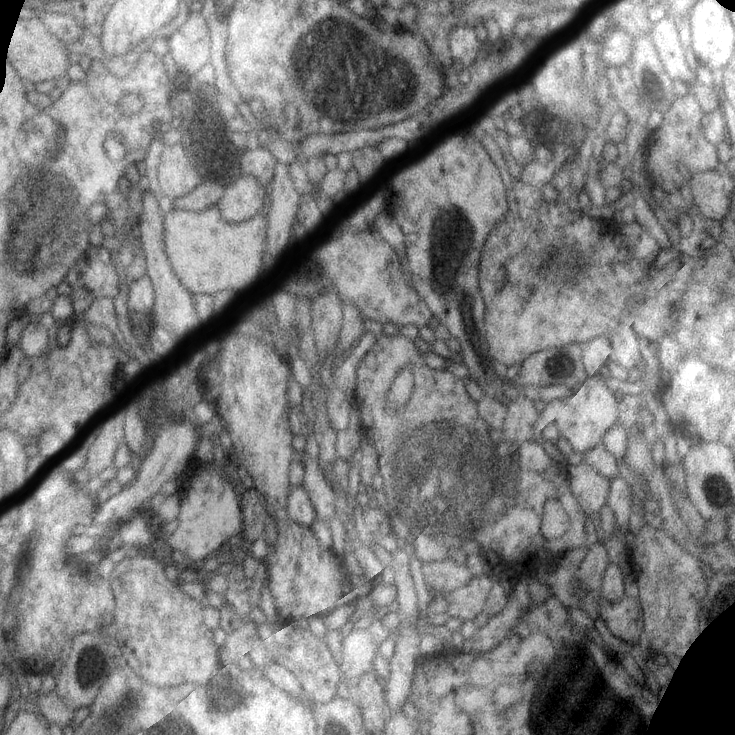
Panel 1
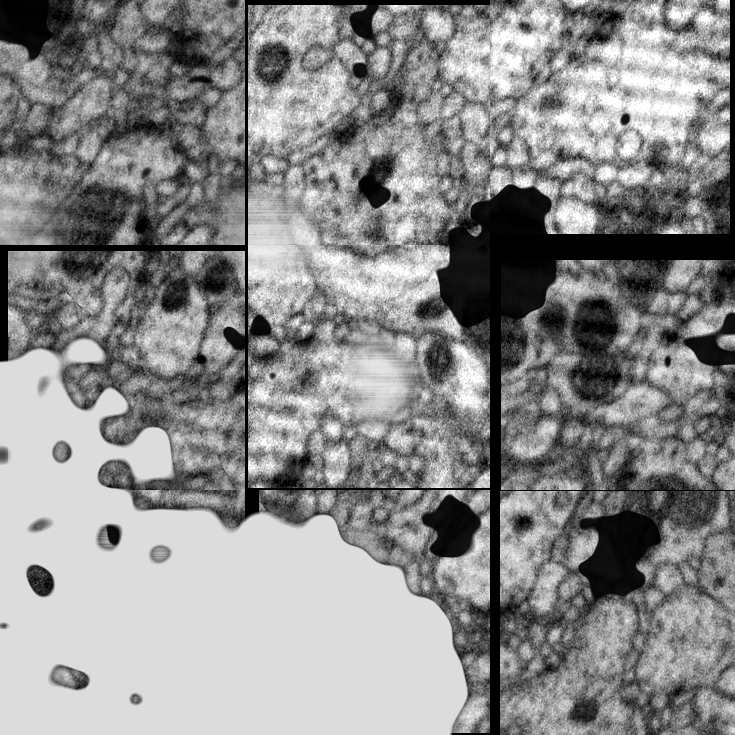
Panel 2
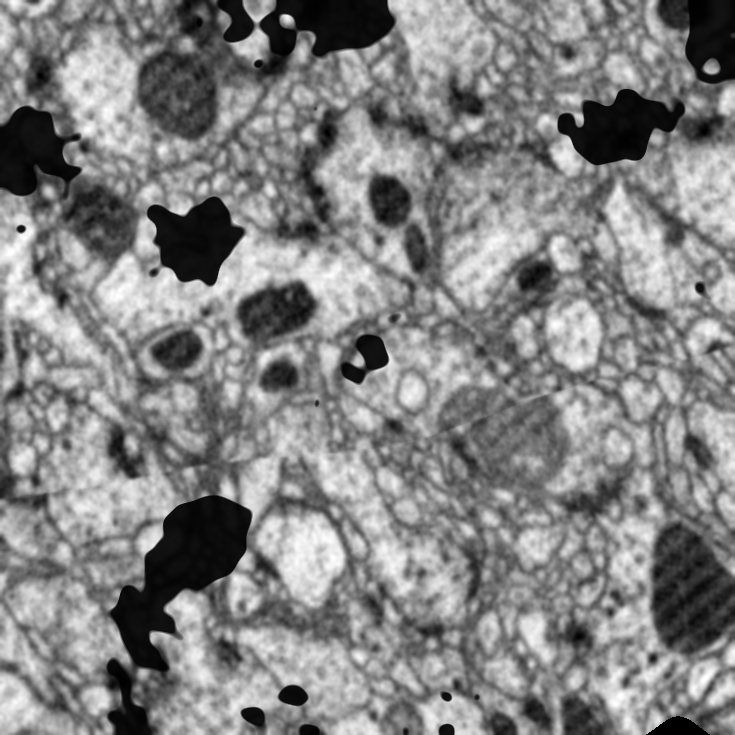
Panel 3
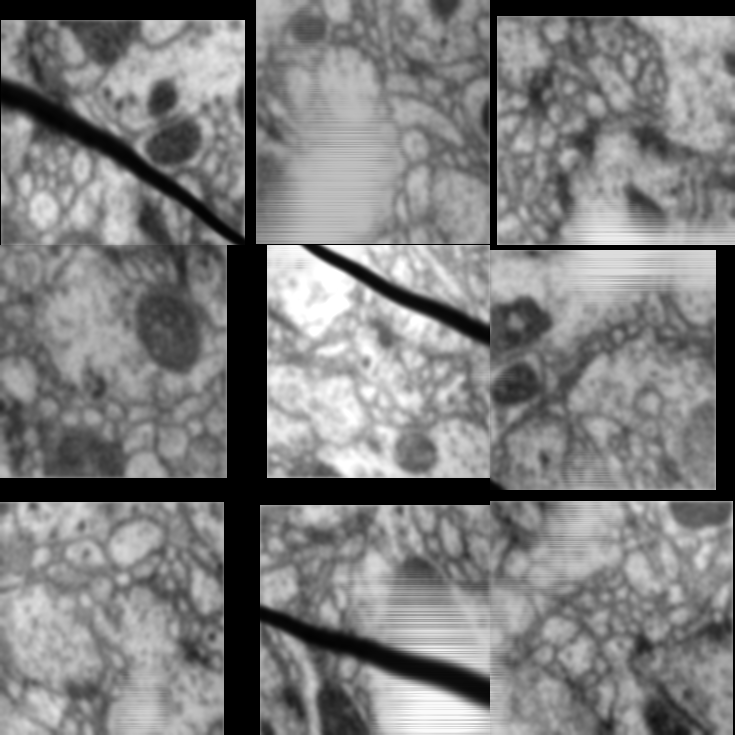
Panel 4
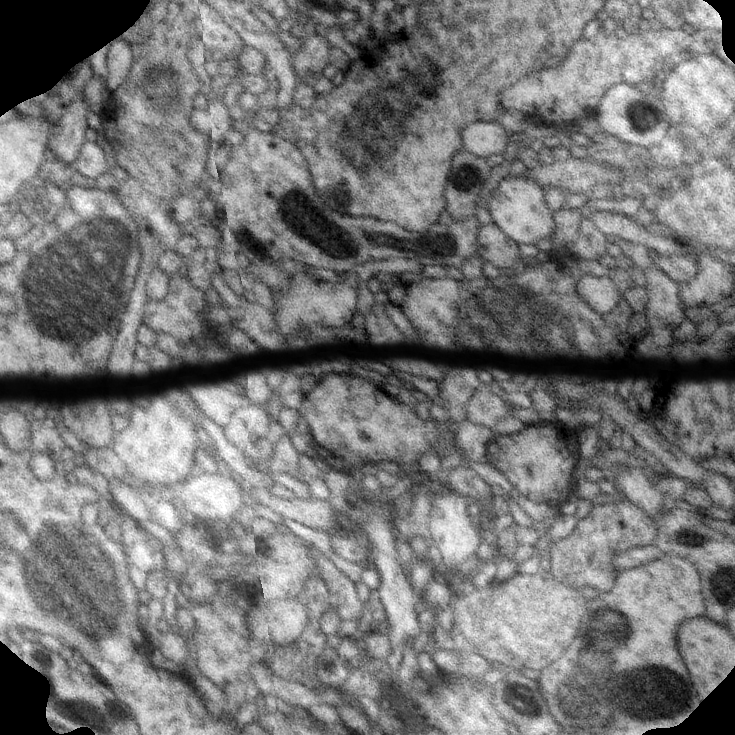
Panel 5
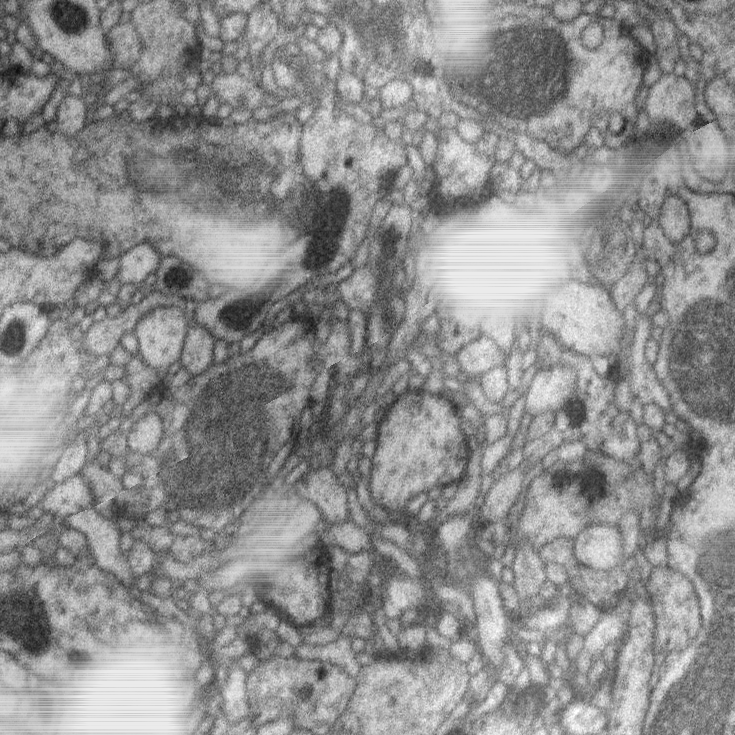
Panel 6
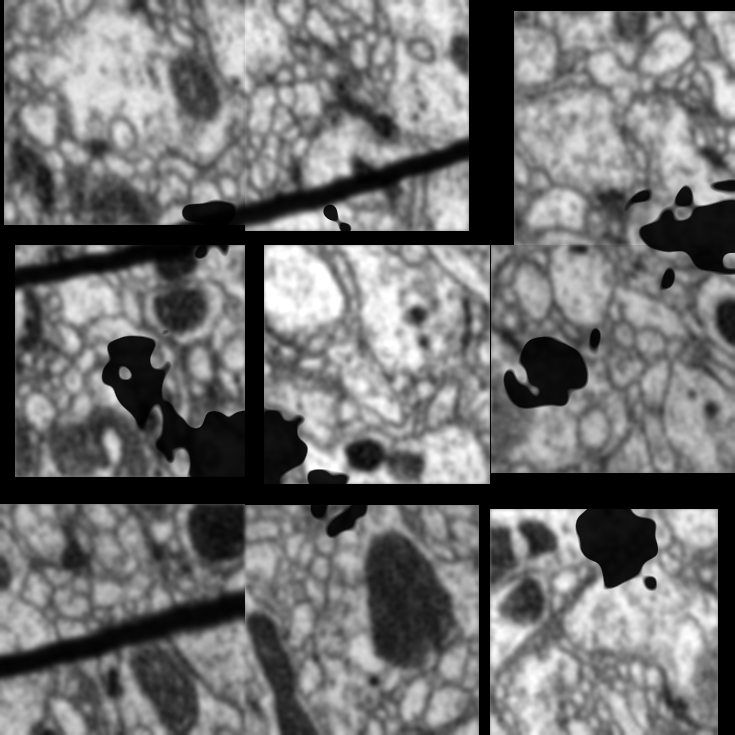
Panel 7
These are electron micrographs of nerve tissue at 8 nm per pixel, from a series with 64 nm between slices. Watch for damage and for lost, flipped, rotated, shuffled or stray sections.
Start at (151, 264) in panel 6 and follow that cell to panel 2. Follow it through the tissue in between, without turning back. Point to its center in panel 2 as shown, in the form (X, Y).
(199, 239)

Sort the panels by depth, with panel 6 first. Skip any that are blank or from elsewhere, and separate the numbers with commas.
6, 5, 1, 3, 4, 7, 2

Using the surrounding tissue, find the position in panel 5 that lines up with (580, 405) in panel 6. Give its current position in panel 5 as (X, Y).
(209, 528)

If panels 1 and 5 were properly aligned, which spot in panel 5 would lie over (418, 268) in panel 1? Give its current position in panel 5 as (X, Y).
(311, 259)

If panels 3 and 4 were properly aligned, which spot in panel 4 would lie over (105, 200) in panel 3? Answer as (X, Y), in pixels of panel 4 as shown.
(94, 445)

